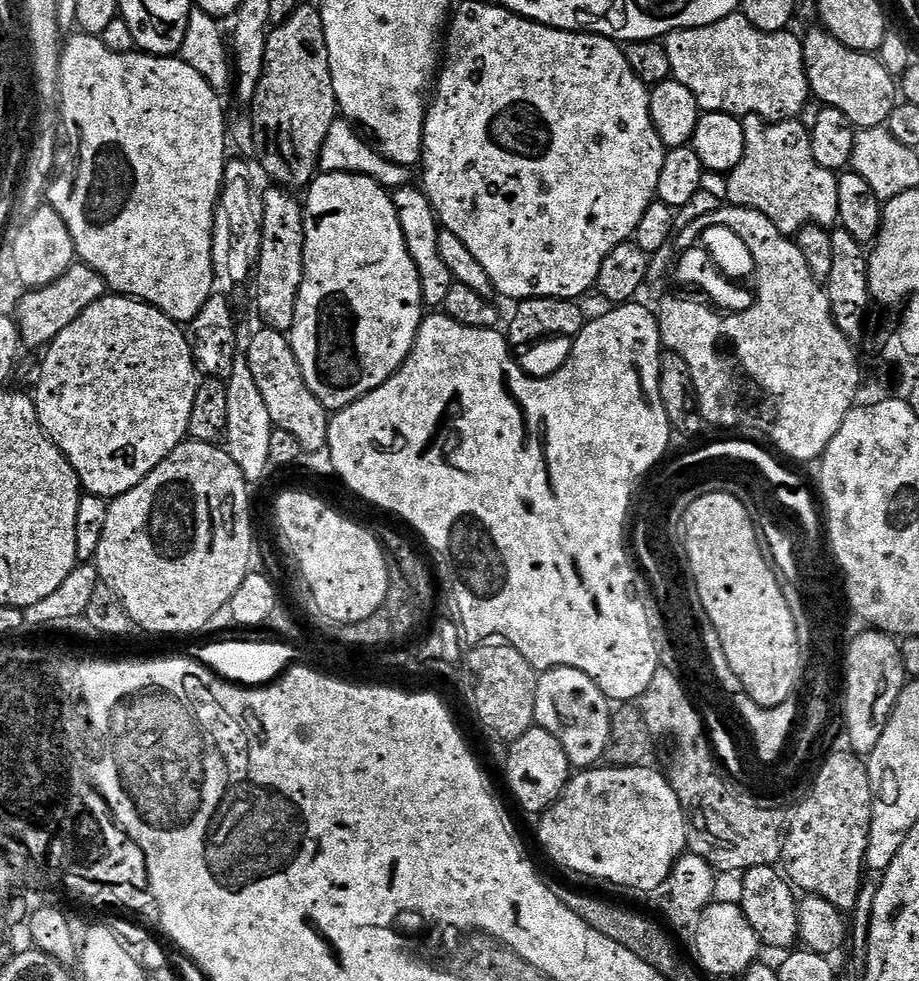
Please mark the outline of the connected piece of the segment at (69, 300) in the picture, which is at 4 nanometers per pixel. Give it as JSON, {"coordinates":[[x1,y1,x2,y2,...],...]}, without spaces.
{"coordinates":[[84,262,73,263,63,276,51,284,29,291,18,304,18,331,23,343,47,346,70,322,74,322,91,304,105,295,106,281,97,269]]}

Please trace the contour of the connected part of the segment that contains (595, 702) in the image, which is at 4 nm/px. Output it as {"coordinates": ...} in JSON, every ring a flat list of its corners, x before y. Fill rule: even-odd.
{"coordinates":[[577,668,551,669,547,676,549,681,546,684,546,696,553,708,553,713,550,718,541,719,541,727,549,731,557,731,559,740,568,751,571,765,580,770,587,770,605,757,611,743,612,702,597,686,595,680]]}

